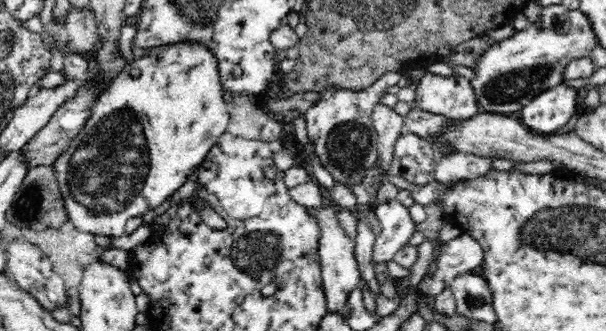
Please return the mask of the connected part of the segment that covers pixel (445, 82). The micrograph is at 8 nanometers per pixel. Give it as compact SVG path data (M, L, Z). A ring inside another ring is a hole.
M430 72L418 82L414 106L453 121L468 120L482 112L467 78L457 75L437 76Z

